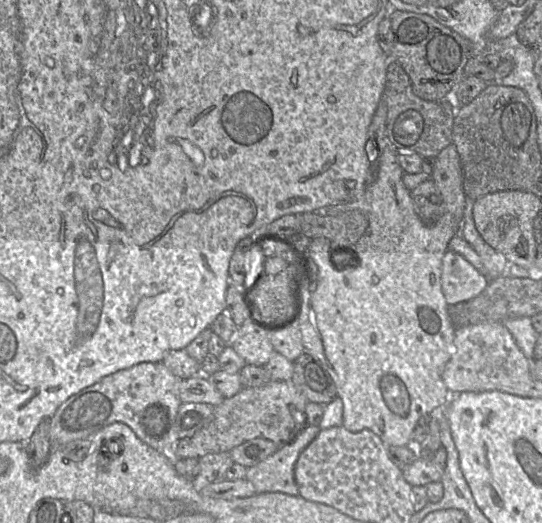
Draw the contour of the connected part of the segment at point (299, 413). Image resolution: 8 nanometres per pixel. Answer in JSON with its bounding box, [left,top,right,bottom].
[168,380,308,459]

